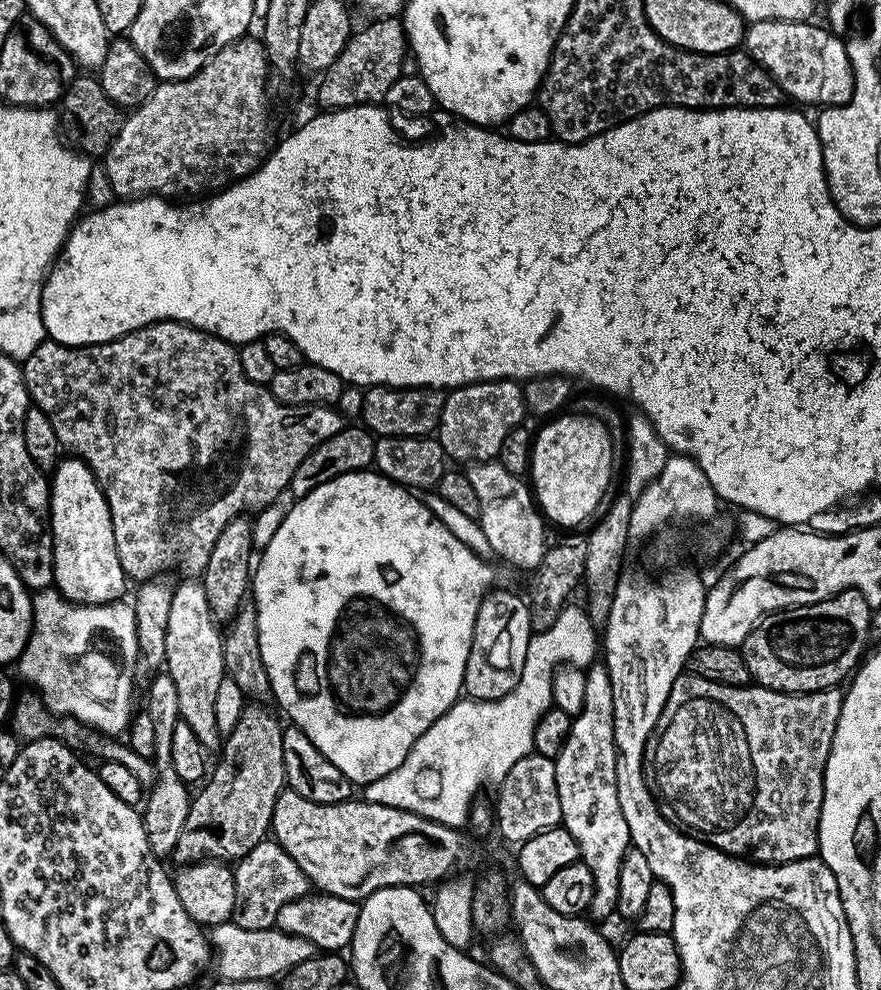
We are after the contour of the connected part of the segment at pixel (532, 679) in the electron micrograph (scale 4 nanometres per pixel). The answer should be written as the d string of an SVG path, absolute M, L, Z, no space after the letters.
M566 606L554 618L554 622L546 630L535 633L528 641L526 650L526 662L520 675L520 681L501 700L473 700L461 698L414 742L410 754L390 774L378 778L374 782L363 785L363 799L369 800L378 806L394 806L398 810L413 812L424 816L427 820L433 820L439 824L445 824L451 828L460 830L469 823L470 813L477 799L476 791L483 786L487 780L500 781L518 762L518 758L529 756L534 750L534 730L548 709L553 707L552 703L552 679L557 668L561 664L573 664L579 668L587 669L598 656L598 630L592 626L593 617L583 607L572 608Z

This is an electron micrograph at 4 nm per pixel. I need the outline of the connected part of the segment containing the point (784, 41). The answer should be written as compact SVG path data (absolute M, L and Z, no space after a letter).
M754 20L744 29L743 51L747 52L757 64L778 82L785 97L797 100L800 104L820 104L819 106L835 106L845 104L854 94L854 74L852 63L848 57L848 45L837 33L827 27L801 22L798 20Z

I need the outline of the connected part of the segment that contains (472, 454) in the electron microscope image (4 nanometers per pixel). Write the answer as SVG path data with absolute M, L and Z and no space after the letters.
M481 380L463 384L447 393L438 429L438 439L449 461L460 466L496 460L510 430L525 423L524 389L514 380Z

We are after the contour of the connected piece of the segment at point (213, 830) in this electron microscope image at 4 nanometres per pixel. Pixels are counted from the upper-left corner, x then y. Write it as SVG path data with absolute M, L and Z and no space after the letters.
M264 702L245 703L234 730L223 737L220 761L217 764L215 761L210 779L199 789L201 792L192 796L186 826L182 826L182 834L178 834L178 846L171 854L171 859L177 860L177 865L197 864L199 860L235 862L250 854L250 850L254 850L254 846L261 844L269 835L274 806L286 788L286 766L282 762L284 728L280 724L281 717L275 711L272 713L268 706Z

